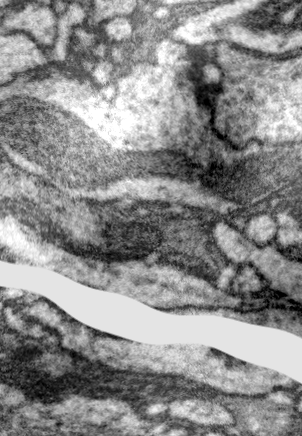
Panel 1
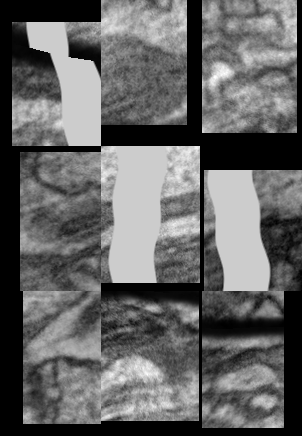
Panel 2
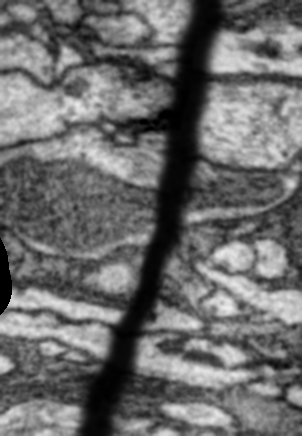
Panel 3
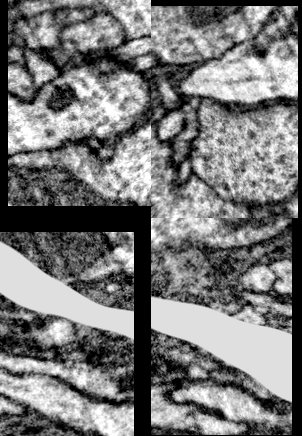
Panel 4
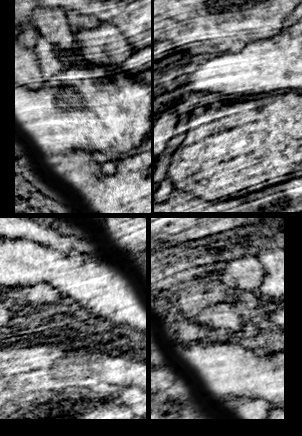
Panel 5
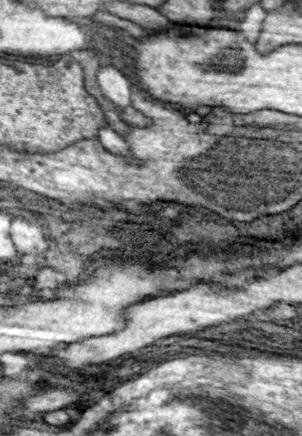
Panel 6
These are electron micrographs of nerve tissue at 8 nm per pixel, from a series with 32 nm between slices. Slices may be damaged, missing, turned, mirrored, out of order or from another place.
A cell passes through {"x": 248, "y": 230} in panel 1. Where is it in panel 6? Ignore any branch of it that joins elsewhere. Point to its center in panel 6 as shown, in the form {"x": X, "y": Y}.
{"x": 27, "y": 239}

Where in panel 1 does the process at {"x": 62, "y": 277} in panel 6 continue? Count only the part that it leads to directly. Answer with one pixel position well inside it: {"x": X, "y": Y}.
{"x": 245, "y": 280}

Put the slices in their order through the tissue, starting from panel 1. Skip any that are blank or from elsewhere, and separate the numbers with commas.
1, 2, 3, 4, 5, 6

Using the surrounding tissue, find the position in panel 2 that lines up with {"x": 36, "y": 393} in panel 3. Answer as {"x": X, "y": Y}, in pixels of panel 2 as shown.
{"x": 128, "y": 346}

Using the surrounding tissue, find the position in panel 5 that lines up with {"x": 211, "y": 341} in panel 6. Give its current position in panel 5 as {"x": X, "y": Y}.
{"x": 93, "y": 335}

